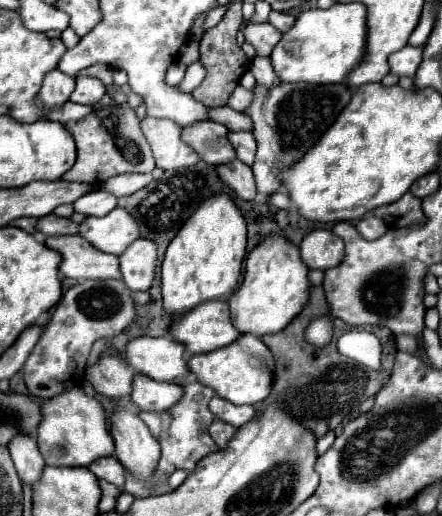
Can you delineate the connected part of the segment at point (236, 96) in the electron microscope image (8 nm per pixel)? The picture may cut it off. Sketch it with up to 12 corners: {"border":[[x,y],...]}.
{"border":[[239,85],[227,101],[231,109],[249,107],[253,93]]}

